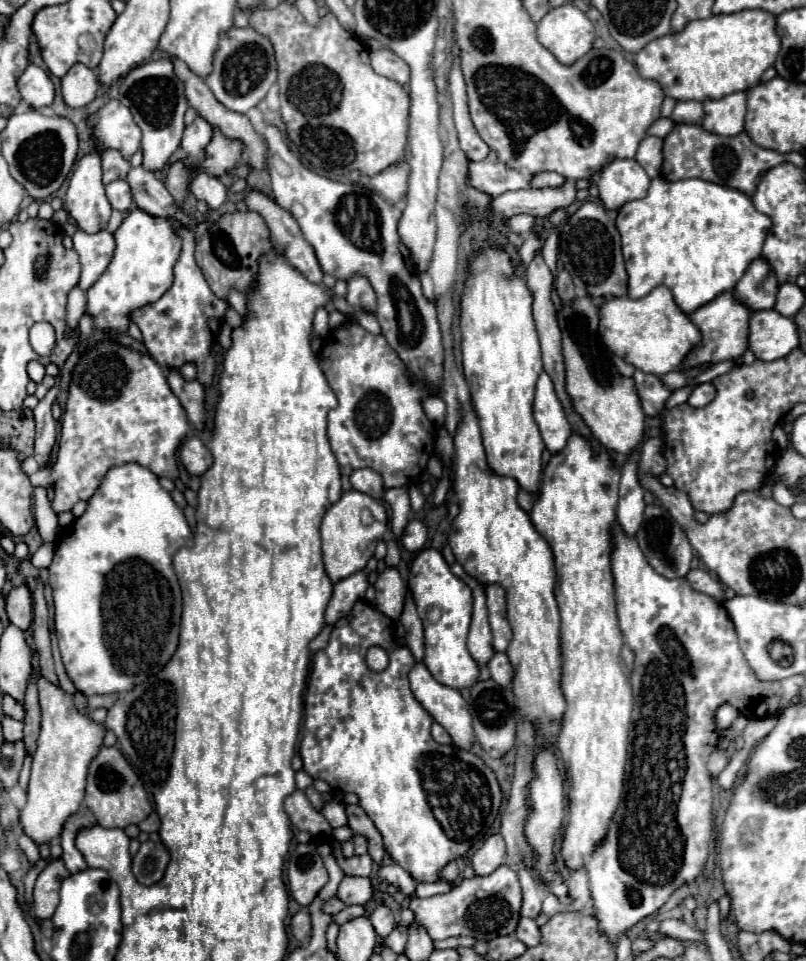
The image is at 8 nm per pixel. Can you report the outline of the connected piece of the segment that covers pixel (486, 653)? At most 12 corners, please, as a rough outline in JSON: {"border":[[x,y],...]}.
{"border":[[457,562],[451,571],[474,591],[468,649],[480,667],[494,655],[484,585]]}

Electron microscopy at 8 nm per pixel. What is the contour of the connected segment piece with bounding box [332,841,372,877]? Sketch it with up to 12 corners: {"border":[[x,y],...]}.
{"border":[[332,841],[338,865],[346,875],[368,877],[372,857],[354,855],[344,859],[338,841]]}

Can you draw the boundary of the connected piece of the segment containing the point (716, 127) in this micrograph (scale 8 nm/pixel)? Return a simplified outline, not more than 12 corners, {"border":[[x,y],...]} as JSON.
{"border":[[746,91],[706,99],[702,127],[730,137],[744,129]]}

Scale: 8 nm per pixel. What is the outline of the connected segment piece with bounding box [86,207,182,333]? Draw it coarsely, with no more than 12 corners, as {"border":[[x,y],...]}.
{"border":[[138,207],[88,289],[86,315],[126,333],[174,281],[174,219]]}

